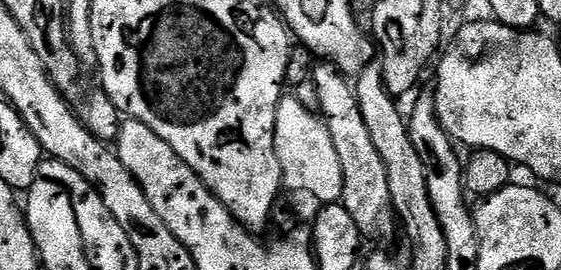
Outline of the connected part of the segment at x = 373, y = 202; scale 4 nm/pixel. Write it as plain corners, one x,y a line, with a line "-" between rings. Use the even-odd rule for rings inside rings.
323,61
318,65
320,67
313,74
320,101
318,114
327,124
329,137
333,137
333,146
341,161
341,177
345,177
341,206
347,210
349,217
353,217
360,236
387,239
394,233
395,227
397,231
397,216
391,204
389,173
385,173
385,161
381,161
381,153
377,153
373,137
369,137
369,129
365,125
365,117
361,117
352,80
332,63

